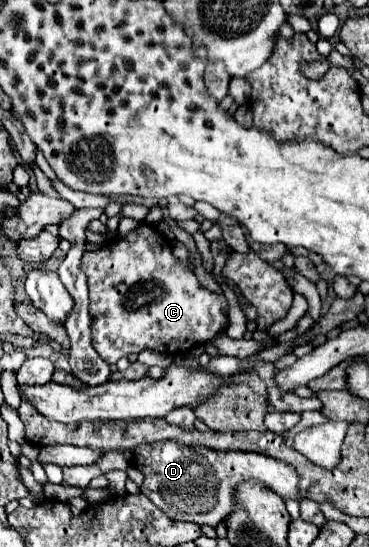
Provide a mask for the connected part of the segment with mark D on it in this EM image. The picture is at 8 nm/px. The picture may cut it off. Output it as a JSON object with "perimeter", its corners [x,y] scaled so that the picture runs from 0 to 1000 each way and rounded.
{"perimeter":[[[434,806],[379,814],[363,835],[369,857],[390,865],[379,898],[423,920],[466,952],[520,952],[537,960],[585,963],[634,931],[640,890],[661,879],[694,876],[737,894],[764,912],[813,916],[813,868],[786,846],[705,828],[591,828],[553,817],[509,817],[472,806]]]}

